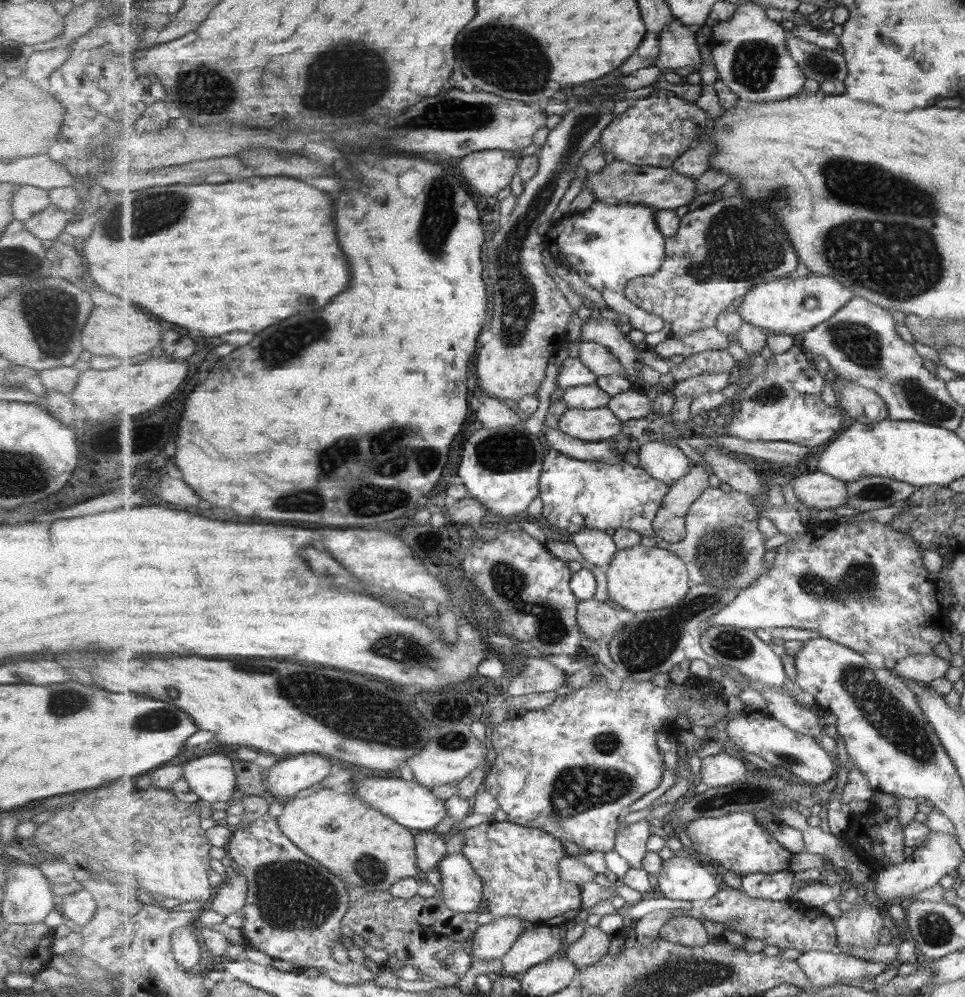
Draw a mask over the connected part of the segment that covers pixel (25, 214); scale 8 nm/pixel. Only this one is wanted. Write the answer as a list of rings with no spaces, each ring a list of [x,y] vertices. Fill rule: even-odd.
[[[17,185],[9,199],[12,218],[21,222],[36,212],[41,212],[49,204],[48,191],[31,185]]]

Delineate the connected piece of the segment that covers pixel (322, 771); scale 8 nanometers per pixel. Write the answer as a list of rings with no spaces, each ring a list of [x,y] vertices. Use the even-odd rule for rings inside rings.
[[[303,754],[289,756],[264,772],[267,796],[272,799],[288,800],[305,788],[311,788],[332,773],[333,764],[326,756]]]

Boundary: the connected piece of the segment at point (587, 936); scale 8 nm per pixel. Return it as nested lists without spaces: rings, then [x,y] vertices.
[[[598,926],[585,927],[583,937],[570,944],[562,954],[579,970],[599,963],[609,952],[611,942],[617,938],[607,936]]]

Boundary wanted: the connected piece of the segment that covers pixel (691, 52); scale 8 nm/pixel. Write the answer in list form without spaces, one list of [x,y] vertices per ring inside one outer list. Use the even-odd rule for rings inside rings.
[[[673,19],[658,36],[661,54],[655,65],[661,68],[693,67],[693,72],[700,72],[701,57],[696,29],[686,25],[682,20]]]

